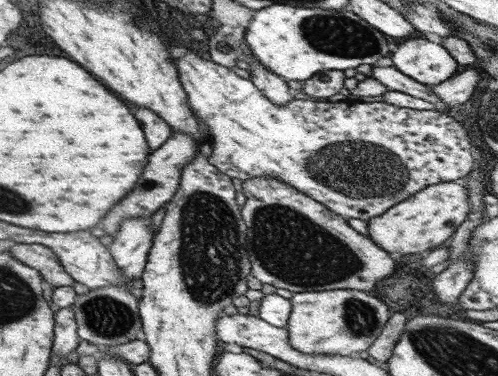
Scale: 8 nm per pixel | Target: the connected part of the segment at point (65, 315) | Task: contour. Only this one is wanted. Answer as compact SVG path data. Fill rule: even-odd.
M60 308L54 314L54 329L50 357L64 357L78 345L74 315L69 308Z

